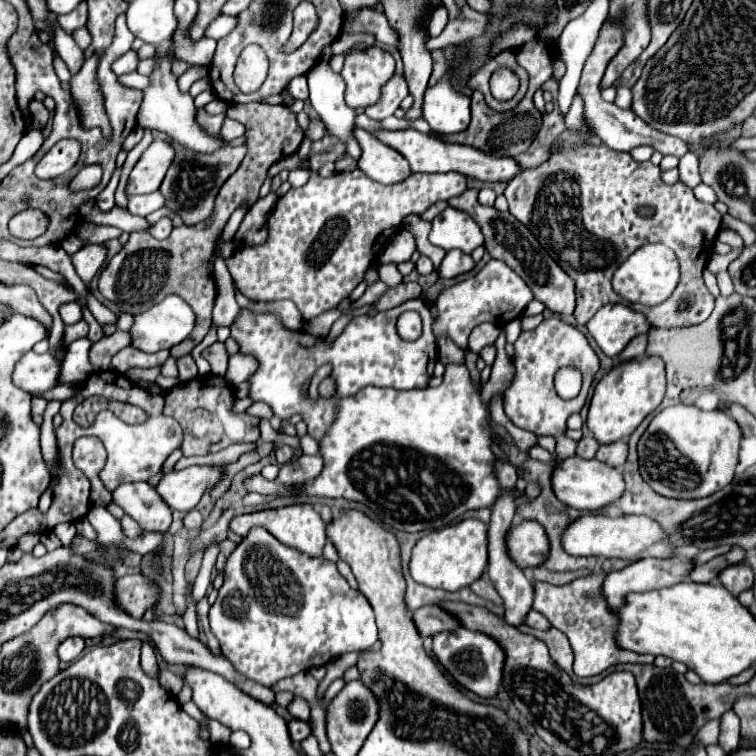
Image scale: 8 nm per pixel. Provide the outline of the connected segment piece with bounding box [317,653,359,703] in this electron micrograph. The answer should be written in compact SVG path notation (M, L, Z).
M347 653L347 655L341 655L341 657L333 659L333 661L327 665L327 675L321 679L321 683L319 683L319 687L317 687L317 701L319 701L319 703L321 703L321 699L323 699L323 695L325 695L327 687L329 687L329 683L331 683L333 679L337 679L337 677L343 677L345 669L349 669L351 665L357 663L357 657L359 657L359 653Z

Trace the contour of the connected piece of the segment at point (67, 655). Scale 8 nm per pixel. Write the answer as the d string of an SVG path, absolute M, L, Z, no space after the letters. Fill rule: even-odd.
M67 637L57 649L57 657L61 663L71 663L83 653L83 649L85 649L83 637Z

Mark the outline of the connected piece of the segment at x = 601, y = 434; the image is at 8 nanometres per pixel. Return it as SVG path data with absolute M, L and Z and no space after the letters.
M641 357L633 361L623 361L615 365L603 379L595 385L595 393L589 405L587 427L595 435L599 443L611 443L619 439L627 439L639 423L655 411L665 395L665 365L661 357Z

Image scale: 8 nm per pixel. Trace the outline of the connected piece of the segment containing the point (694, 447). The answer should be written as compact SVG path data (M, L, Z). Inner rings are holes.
M721 384L704 389L694 404L663 409L639 439L639 473L655 493L671 499L701 499L733 481L733 471L739 463L741 429L737 421L717 409L727 404L717 393L723 393Z

